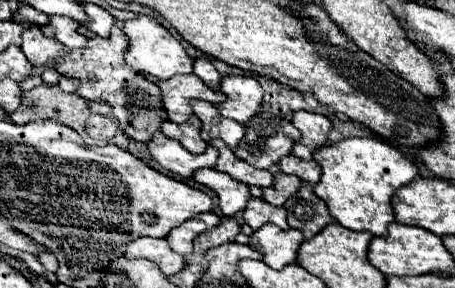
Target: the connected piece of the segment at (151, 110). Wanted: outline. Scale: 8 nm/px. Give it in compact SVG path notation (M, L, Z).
M114 25L114 33L108 39L96 35L90 29L86 29L84 35L88 37L86 49L70 51L60 63L56 63L56 71L60 71L62 75L80 79L78 95L82 95L84 99L90 99L90 101L108 103L114 109L116 119L150 119L150 123L146 121L146 127L140 127L146 131L148 131L148 127L156 129L158 125L162 125L162 121L168 121L168 113L162 105L162 93L160 93L158 85L148 81L142 73L134 71L124 61L124 55L130 47L124 31Z

